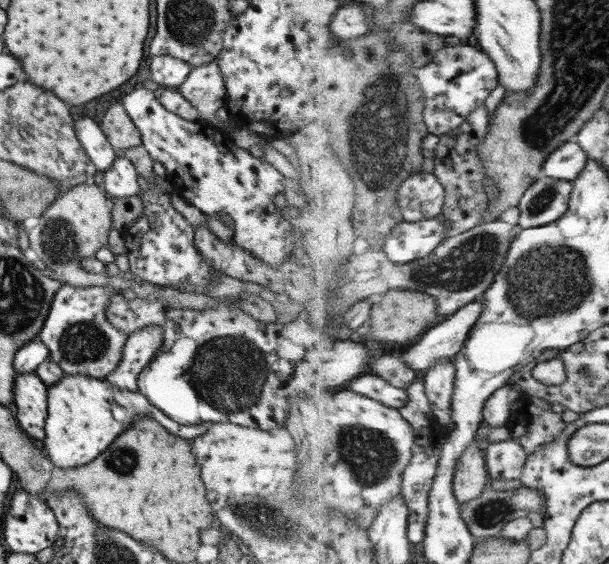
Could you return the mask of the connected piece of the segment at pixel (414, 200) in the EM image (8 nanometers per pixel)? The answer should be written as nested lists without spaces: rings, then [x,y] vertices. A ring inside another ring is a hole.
[[[435,173],[410,175],[400,188],[397,199],[405,222],[419,222],[436,218],[443,212],[445,185]]]

